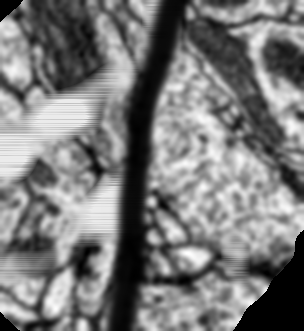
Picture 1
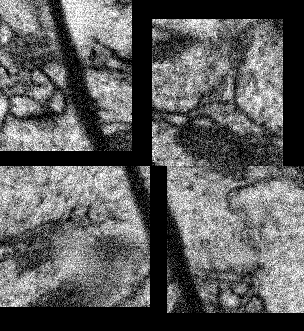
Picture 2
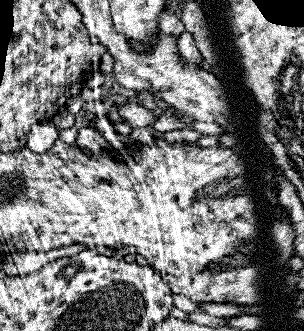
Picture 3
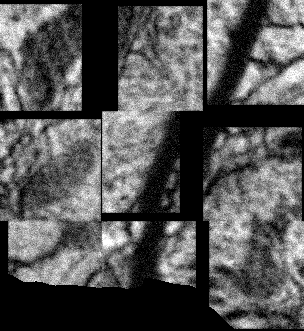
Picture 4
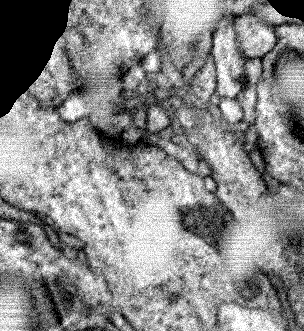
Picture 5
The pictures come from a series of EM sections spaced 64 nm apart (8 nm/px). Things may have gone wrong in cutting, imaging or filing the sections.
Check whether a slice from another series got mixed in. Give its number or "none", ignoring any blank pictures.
none

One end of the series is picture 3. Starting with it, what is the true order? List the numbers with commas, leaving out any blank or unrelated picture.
3, 5, 2, 1, 4

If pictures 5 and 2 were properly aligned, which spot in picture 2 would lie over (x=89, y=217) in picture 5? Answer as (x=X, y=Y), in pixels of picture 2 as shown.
(x=77, y=190)

